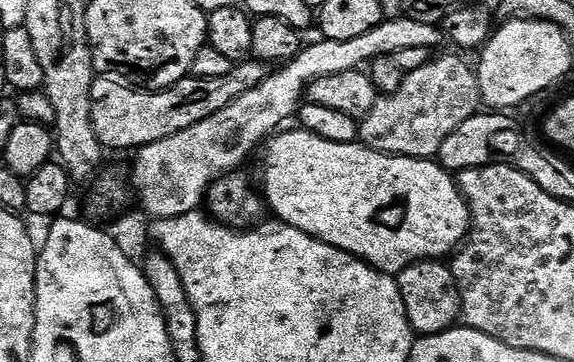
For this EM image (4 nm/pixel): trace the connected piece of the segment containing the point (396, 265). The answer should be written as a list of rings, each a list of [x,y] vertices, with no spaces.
[[[300,129],[282,130],[274,134],[272,138],[264,144],[265,151],[265,176],[262,177],[260,186],[263,188],[263,199],[269,207],[278,215],[280,222],[287,227],[294,227],[319,241],[323,241],[332,247],[338,247],[340,251],[345,251],[348,255],[353,255],[356,259],[363,260],[377,271],[384,275],[396,277],[403,269],[407,269],[420,259],[444,260],[452,256],[457,248],[465,242],[465,237],[469,233],[469,207],[465,204],[465,198],[457,187],[456,178],[446,171],[440,163],[433,159],[412,159],[402,155],[385,155],[382,151],[376,151],[365,146],[358,141],[356,143],[336,143],[335,141],[323,141],[323,137],[315,137],[315,133]]]

